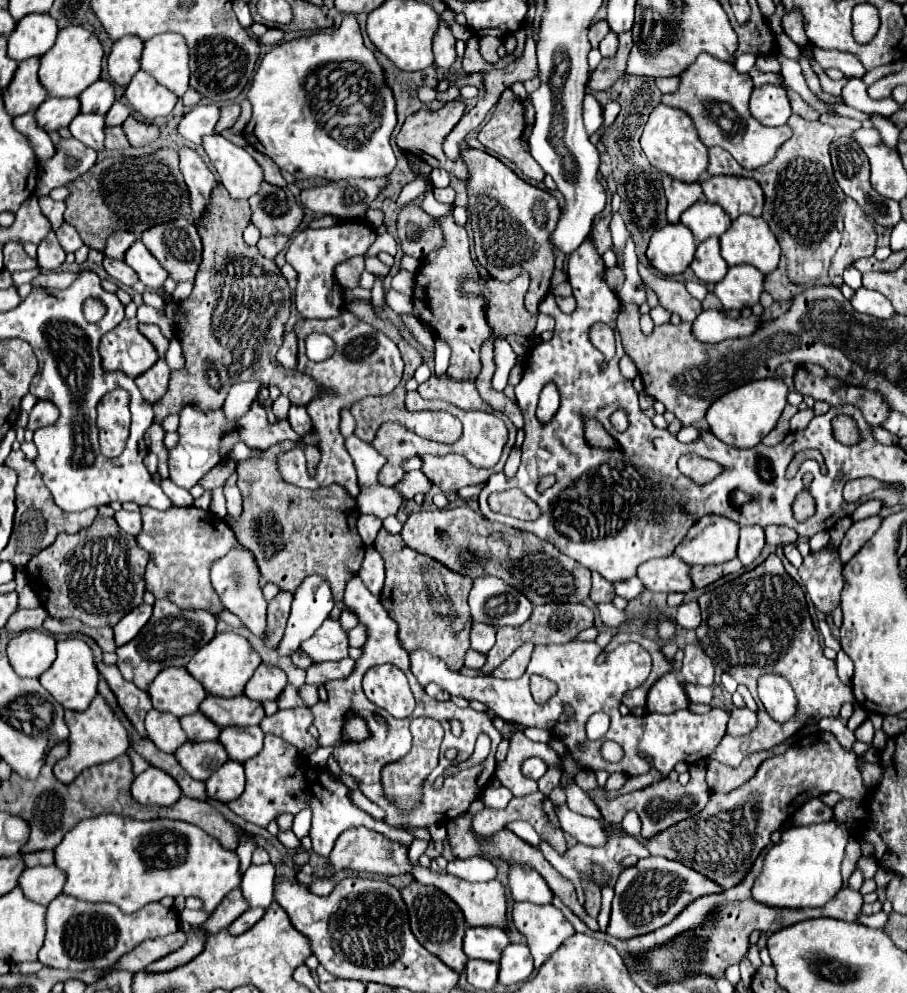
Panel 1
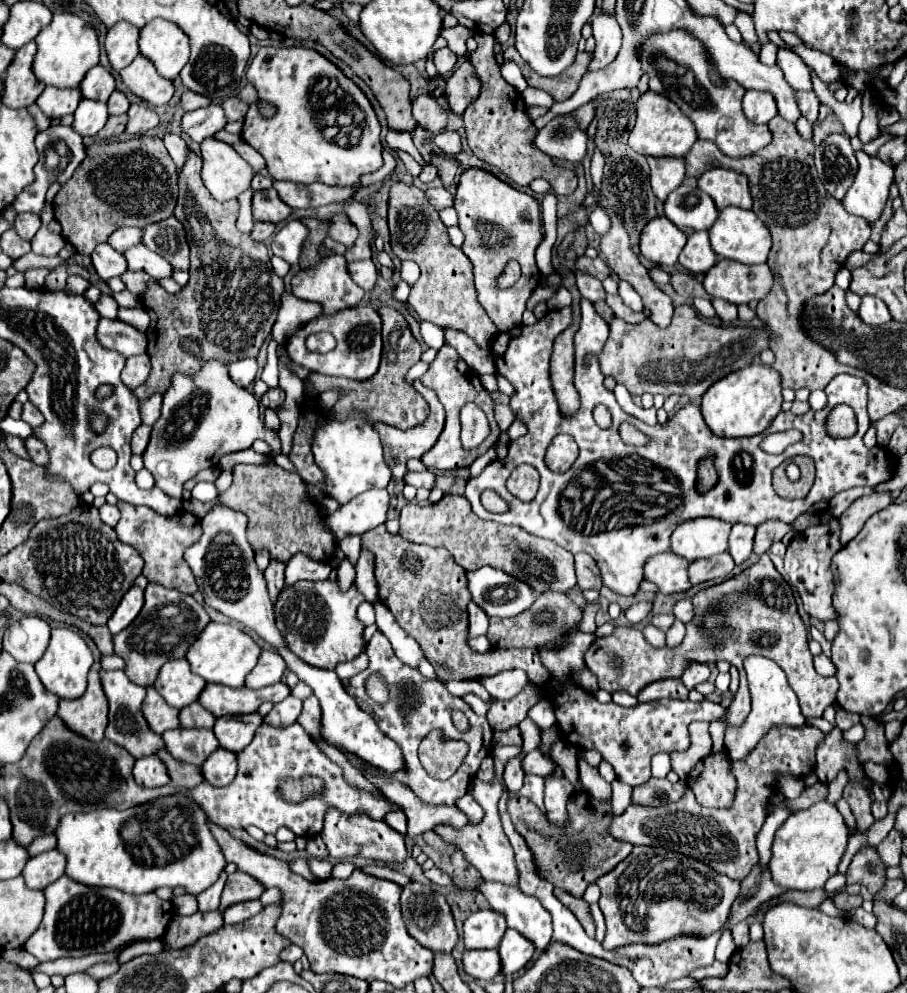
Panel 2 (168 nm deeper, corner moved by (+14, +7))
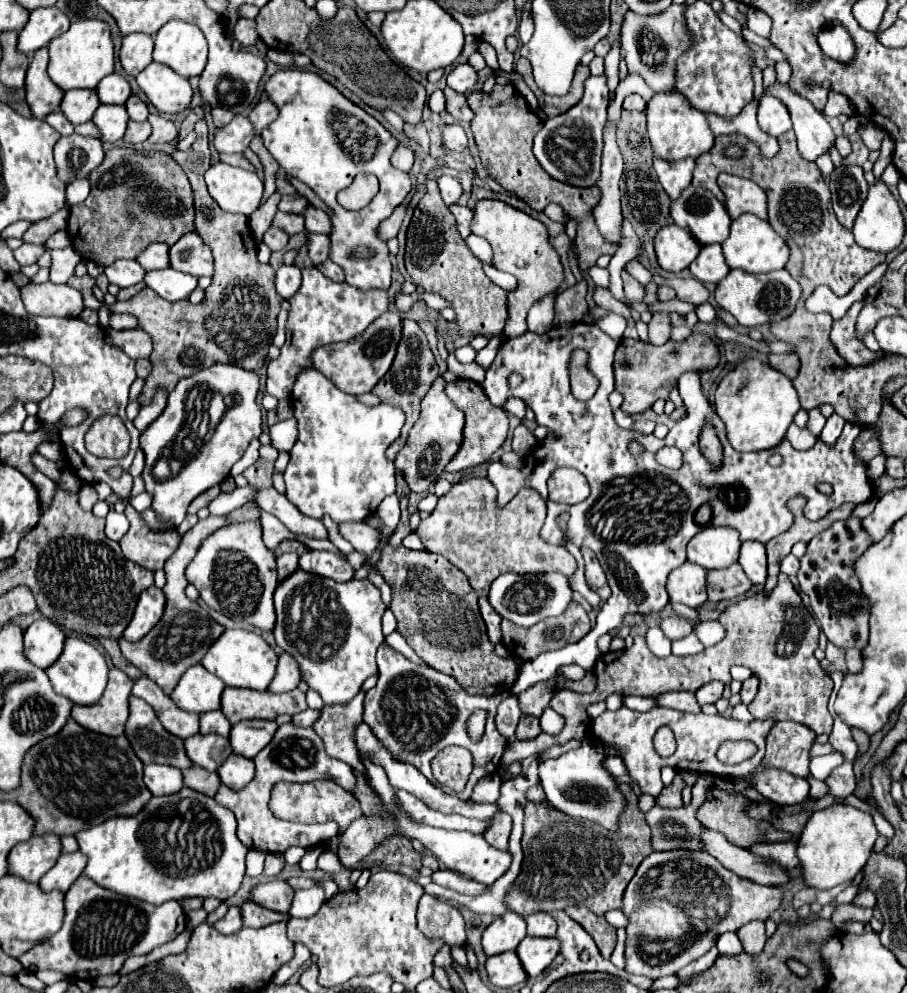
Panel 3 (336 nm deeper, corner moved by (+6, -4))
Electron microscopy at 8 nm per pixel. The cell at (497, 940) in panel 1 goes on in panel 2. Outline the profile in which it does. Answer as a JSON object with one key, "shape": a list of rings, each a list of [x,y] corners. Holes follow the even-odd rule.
{"shape":[[[494,909],[476,911],[464,921],[466,949],[494,949],[500,945],[506,929],[502,913],[496,913]]]}

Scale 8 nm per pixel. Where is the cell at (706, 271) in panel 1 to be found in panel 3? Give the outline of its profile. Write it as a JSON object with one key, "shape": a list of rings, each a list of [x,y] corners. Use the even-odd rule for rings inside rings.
{"shape":[[[720,244],[702,246],[698,258],[690,264],[690,272],[700,282],[718,284],[730,272],[730,268],[728,268],[728,264],[724,260],[724,254],[722,254],[722,246]]]}

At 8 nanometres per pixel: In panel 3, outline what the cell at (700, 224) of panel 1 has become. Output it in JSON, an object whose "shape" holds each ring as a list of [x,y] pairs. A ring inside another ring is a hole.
{"shape":[[[690,186],[672,202],[670,216],[676,226],[688,230],[702,246],[728,238],[730,216],[722,202],[706,188]]]}

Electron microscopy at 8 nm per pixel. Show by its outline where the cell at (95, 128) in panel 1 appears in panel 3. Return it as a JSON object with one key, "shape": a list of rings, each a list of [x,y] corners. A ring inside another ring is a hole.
{"shape":[[[98,106],[98,110],[92,116],[92,122],[102,134],[102,142],[116,142],[126,132],[128,114],[124,106]]]}

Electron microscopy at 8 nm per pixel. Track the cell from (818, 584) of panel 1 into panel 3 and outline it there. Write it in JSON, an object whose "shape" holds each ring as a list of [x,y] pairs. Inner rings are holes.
{"shape":[[[846,518],[834,522],[828,530],[816,534],[800,560],[798,582],[800,590],[810,598],[816,620],[830,642],[840,648],[864,648],[868,640],[868,600],[860,590],[860,582],[854,574],[856,558],[872,544],[868,534],[860,528],[858,518]]]}

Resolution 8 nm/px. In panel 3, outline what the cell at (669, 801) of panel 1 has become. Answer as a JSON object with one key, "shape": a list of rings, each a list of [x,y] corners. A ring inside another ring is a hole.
{"shape":[[[676,776],[674,782],[660,792],[660,796],[656,798],[656,804],[660,808],[680,808],[682,806],[682,796],[680,796],[682,788],[684,788],[684,780],[680,776]]]}

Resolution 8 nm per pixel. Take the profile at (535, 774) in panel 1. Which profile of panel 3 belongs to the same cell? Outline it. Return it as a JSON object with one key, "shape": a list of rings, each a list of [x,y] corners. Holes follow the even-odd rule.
{"shape":[[[586,738],[578,750],[566,752],[560,758],[542,760],[538,766],[540,784],[550,804],[560,812],[574,818],[596,820],[604,828],[616,828],[616,820],[624,808],[624,798],[616,790],[614,778],[600,766],[602,758],[604,758],[604,746],[596,744],[596,740]]]}

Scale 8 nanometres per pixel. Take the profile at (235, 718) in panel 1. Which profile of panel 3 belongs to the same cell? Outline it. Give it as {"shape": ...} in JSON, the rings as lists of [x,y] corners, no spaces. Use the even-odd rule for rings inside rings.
{"shape":[[[226,688],[222,692],[222,714],[228,718],[230,724],[238,724],[240,720],[262,718],[274,720],[278,714],[298,714],[306,710],[304,692],[300,688],[286,692],[286,694],[272,694],[272,692],[252,692],[240,688]]]}

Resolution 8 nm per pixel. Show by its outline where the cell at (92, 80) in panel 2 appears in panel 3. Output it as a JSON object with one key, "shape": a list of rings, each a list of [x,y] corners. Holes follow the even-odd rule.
{"shape":[[[108,74],[100,80],[96,94],[102,104],[124,104],[130,96],[130,84],[120,74]]]}

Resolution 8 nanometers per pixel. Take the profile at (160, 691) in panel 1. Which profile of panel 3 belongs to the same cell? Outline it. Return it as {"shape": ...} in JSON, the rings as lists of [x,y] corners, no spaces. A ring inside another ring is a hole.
{"shape":[[[196,664],[182,674],[170,698],[178,708],[202,714],[220,708],[220,694],[224,688],[218,676],[212,676],[202,664]]]}

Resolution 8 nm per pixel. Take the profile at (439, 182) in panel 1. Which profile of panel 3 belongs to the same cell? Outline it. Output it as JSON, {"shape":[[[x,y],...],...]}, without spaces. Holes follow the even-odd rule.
{"shape":[[[440,176],[440,178],[438,178],[438,188],[440,188],[442,200],[446,202],[446,206],[456,204],[456,200],[458,200],[460,194],[462,194],[462,186],[460,186],[460,182],[454,180],[452,176]]]}

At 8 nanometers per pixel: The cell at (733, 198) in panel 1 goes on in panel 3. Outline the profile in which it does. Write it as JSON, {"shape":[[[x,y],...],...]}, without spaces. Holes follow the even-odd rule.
{"shape":[[[720,174],[718,186],[726,196],[726,210],[732,220],[744,212],[750,212],[766,220],[766,196],[756,182],[746,178],[736,178],[732,174]]]}

